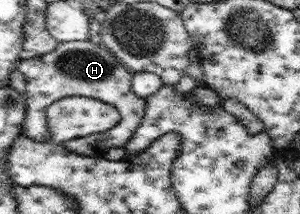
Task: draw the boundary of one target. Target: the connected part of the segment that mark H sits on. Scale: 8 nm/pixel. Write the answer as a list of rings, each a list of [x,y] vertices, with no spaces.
[[[93,38],[59,42],[56,49],[45,55],[19,60],[18,70],[26,81],[26,118],[22,135],[38,142],[49,141],[52,137],[46,122],[46,109],[64,97],[83,96],[114,105],[120,113],[118,124],[113,129],[70,139],[65,142],[69,151],[80,156],[103,158],[111,147],[125,147],[135,135],[146,112],[146,99],[132,90],[133,72],[125,68],[118,57],[107,47]]]

